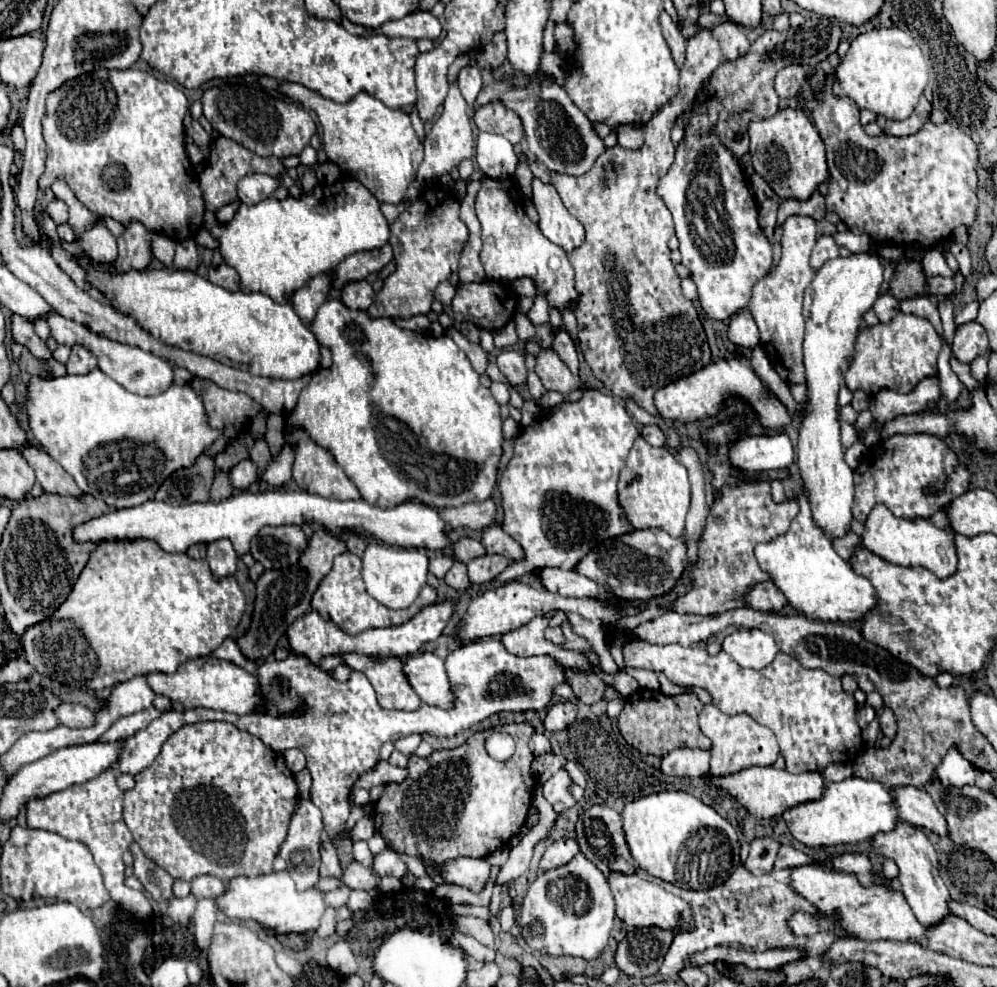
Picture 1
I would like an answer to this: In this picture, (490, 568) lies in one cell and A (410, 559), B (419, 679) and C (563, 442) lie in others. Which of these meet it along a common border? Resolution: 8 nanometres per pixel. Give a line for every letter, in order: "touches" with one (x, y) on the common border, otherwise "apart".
A: apart
B: apart
C: touches (503, 570)

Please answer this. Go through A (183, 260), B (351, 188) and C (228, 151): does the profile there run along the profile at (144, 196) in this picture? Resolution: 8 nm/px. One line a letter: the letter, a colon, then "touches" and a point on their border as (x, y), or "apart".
A: touches (185, 239)
B: touches (204, 218)
C: touches (202, 193)

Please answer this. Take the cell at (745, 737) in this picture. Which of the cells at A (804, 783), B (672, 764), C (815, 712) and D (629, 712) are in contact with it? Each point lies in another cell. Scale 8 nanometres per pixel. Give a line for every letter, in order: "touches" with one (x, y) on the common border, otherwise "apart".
A: touches (740, 769)
B: touches (709, 762)
C: touches (753, 719)
D: touches (702, 731)

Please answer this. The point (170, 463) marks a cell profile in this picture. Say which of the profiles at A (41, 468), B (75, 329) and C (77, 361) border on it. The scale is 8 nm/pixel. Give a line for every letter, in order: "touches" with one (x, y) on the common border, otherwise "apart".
A: touches (61, 467)
B: touches (127, 389)
C: touches (81, 375)

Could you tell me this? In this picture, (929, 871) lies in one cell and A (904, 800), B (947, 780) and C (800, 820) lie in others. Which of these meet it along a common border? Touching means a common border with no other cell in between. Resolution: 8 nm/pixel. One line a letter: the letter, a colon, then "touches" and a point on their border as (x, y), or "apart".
A: touches (913, 825)
B: apart
C: touches (885, 832)

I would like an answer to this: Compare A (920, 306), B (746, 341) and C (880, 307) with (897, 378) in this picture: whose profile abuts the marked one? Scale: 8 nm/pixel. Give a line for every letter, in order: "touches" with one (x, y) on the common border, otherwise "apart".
A: touches (925, 319)
B: apart
C: touches (890, 319)

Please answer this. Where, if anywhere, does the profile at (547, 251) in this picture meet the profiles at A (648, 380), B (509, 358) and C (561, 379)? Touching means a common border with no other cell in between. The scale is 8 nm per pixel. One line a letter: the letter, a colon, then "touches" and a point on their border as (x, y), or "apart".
A: touches (574, 282)
B: apart
C: apart

